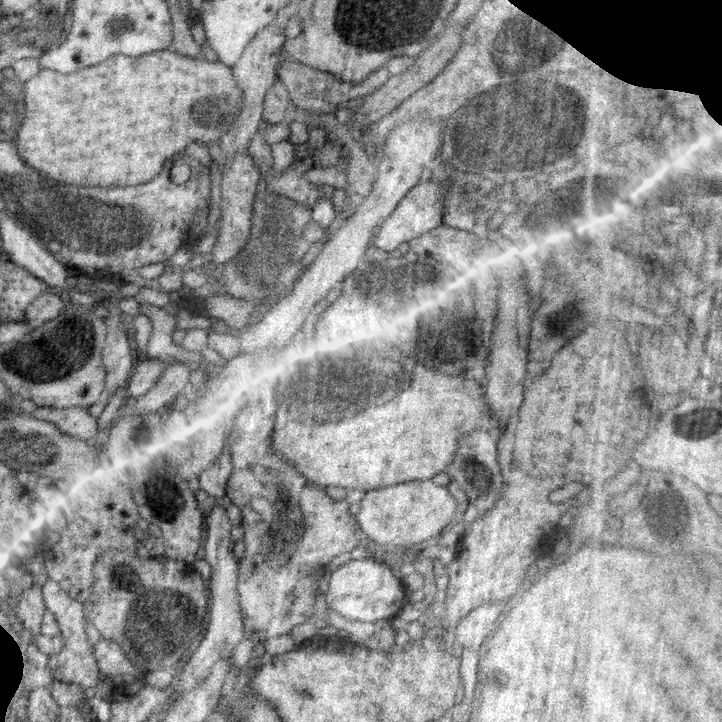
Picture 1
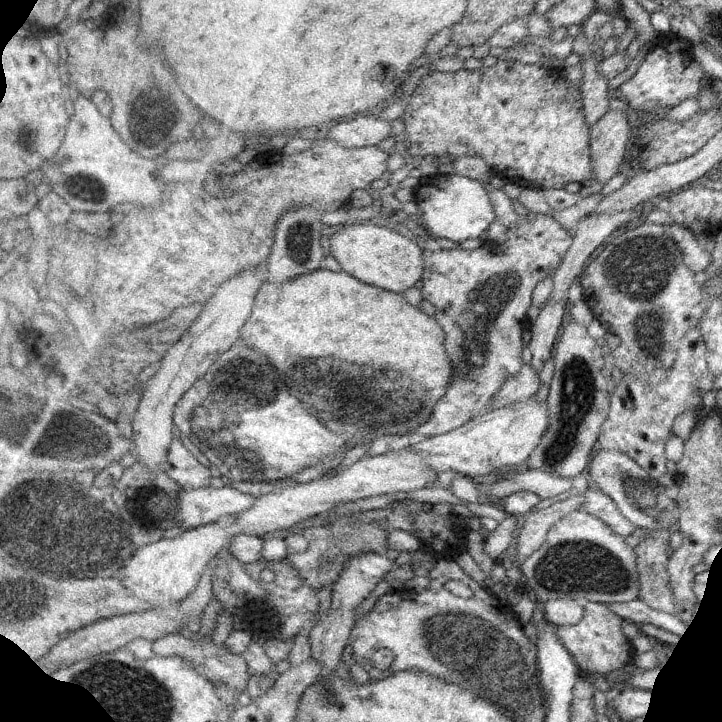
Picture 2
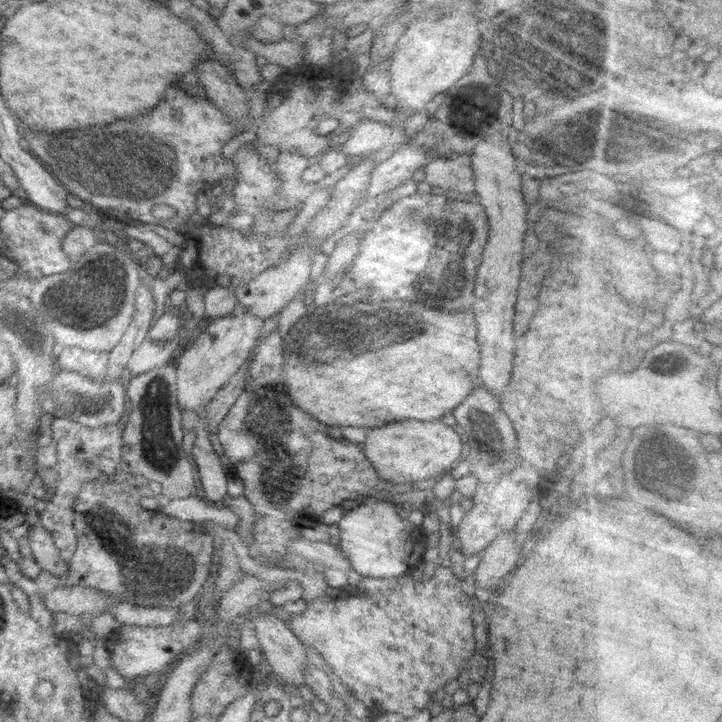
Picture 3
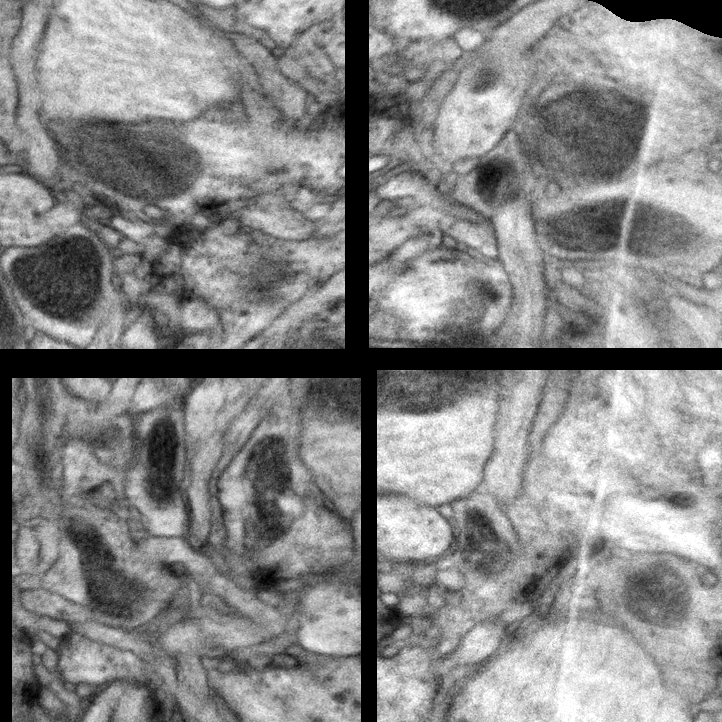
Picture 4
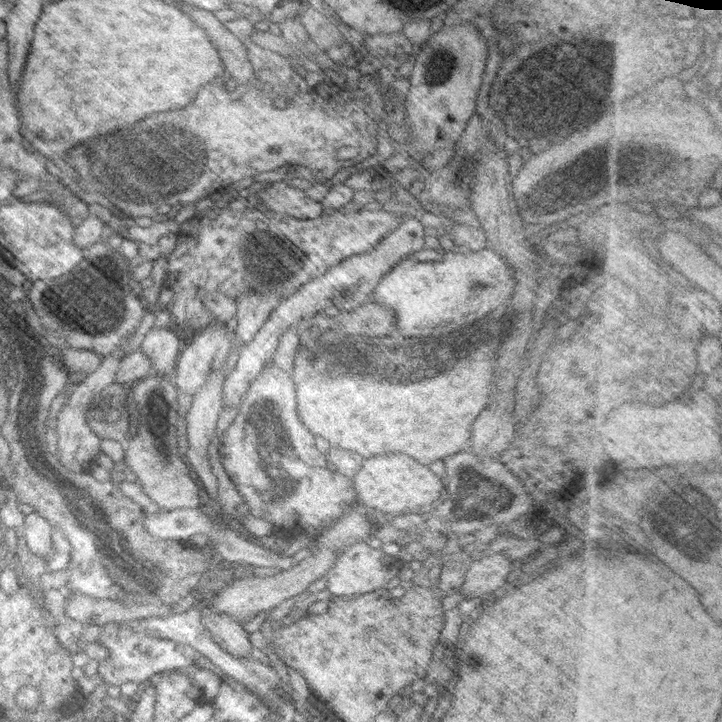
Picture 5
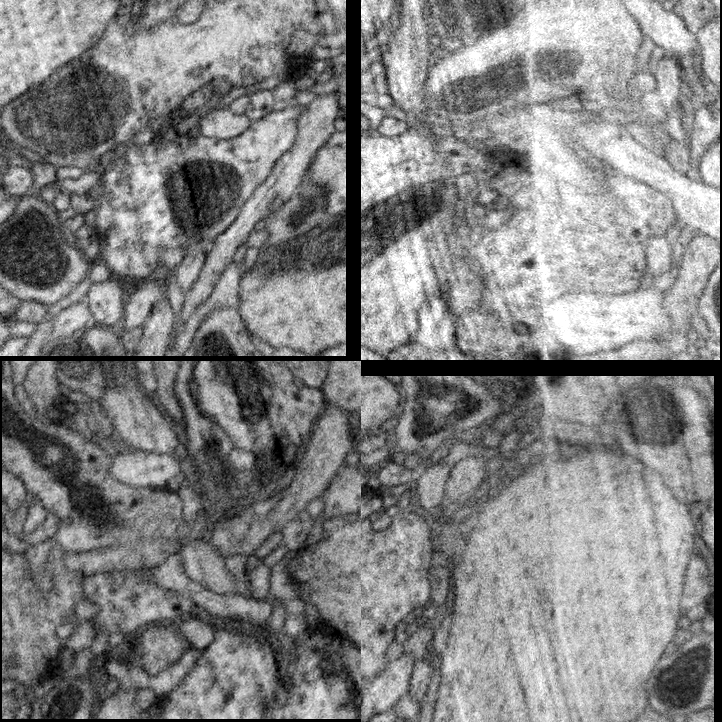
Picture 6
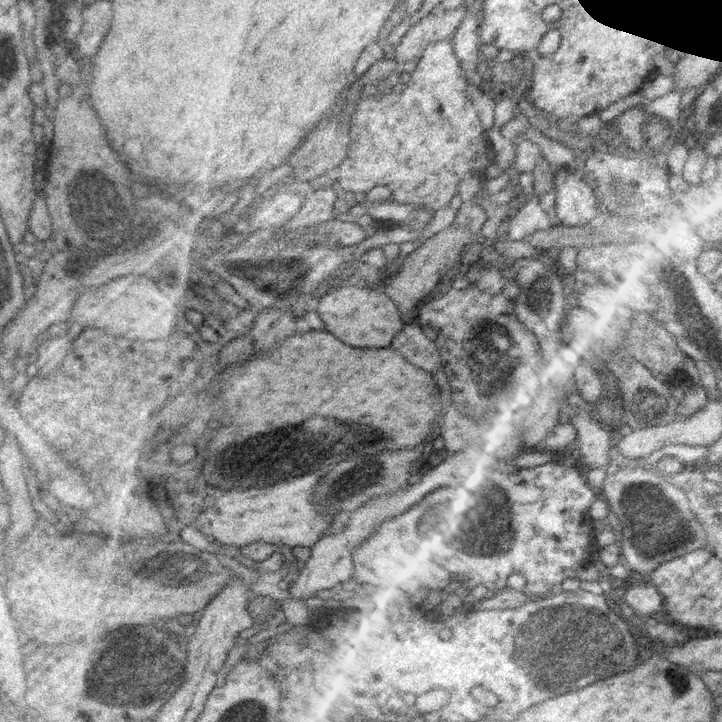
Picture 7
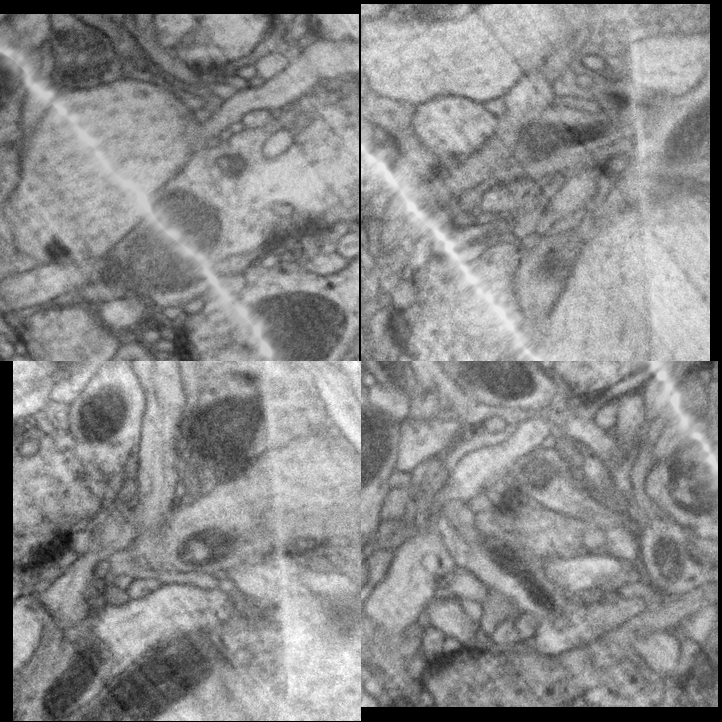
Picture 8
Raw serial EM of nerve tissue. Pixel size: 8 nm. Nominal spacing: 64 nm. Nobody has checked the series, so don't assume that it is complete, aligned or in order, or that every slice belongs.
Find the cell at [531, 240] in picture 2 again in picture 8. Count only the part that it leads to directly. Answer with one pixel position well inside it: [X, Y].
[702, 485]

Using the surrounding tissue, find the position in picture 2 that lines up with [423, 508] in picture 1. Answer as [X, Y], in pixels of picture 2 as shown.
[362, 251]

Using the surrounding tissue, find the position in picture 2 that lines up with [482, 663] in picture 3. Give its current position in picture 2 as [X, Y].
[422, 69]

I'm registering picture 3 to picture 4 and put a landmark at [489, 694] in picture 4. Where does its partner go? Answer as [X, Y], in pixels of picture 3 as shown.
[525, 605]

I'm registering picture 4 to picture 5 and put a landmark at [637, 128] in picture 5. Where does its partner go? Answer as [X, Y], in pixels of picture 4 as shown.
[656, 194]

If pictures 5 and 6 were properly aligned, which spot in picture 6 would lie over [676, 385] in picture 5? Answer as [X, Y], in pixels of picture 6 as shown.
[626, 277]

